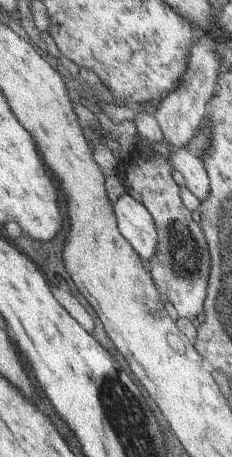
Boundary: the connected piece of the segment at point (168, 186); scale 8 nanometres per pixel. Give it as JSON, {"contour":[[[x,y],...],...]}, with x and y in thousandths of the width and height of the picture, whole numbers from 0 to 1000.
{"contour":[[[711,304],[690,311],[629,311],[651,346],[608,335],[599,346],[573,346],[573,354],[513,354],[526,372],[522,396],[539,405],[547,425],[582,438],[612,440],[664,481],[668,503],[681,516],[681,543],[672,556],[634,578],[659,617],[737,665],[780,696],[849,696],[849,687],[879,685],[884,648],[901,606],[909,606],[918,562],[892,543],[884,521],[884,495],[832,477],[832,460],[797,451],[797,433],[780,433],[780,407],[746,396],[737,381],[746,368],[728,341],[763,324],[741,322]]]}

